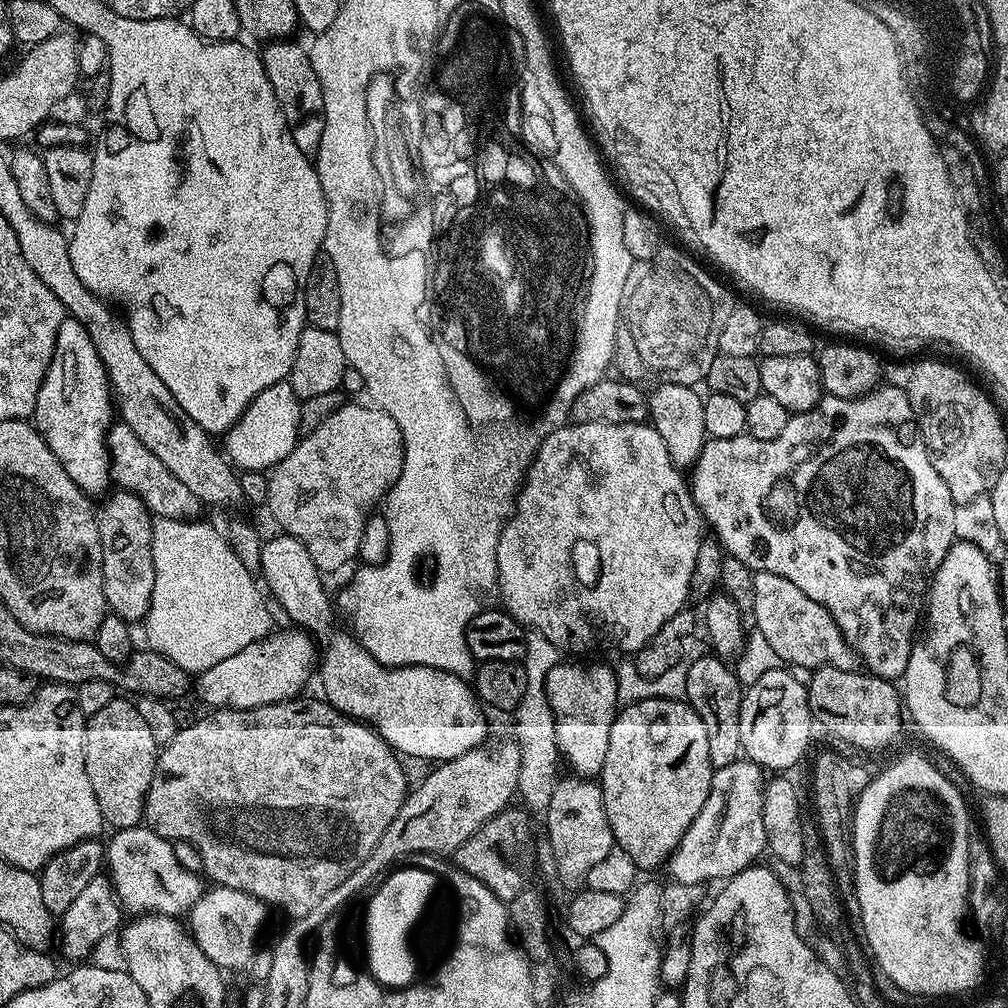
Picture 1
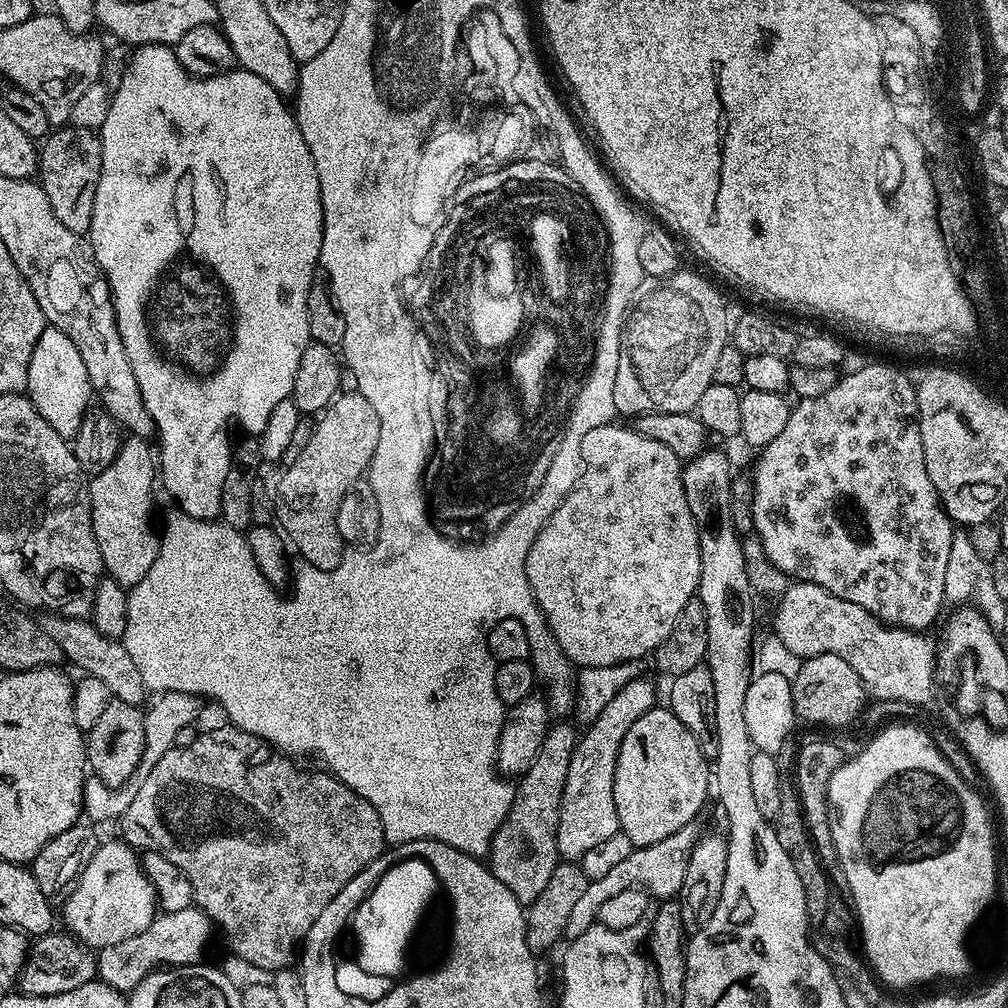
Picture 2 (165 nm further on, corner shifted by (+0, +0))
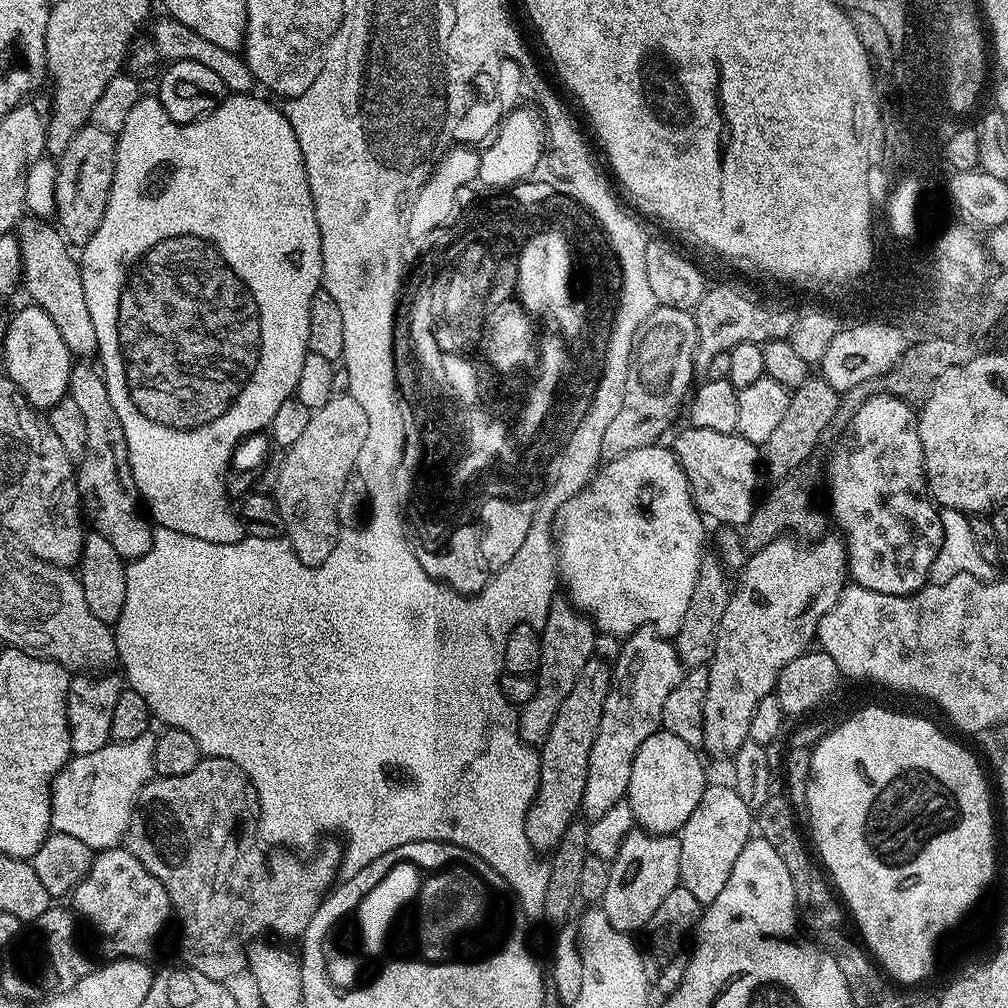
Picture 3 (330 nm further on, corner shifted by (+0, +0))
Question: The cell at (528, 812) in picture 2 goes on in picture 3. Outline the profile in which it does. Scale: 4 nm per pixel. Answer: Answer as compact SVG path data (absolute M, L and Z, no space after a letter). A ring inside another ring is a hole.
M593 658L586 662L582 674L578 674L578 682L570 689L570 695L562 702L558 710L558 718L554 718L554 726L550 726L550 734L544 744L539 745L540 785L536 797L528 807L526 822L526 838L537 853L548 854L566 834L566 830L577 819L582 802L582 790L586 790L586 770L590 766L590 746L594 746L594 738L598 734L598 722L602 722L602 706L606 702L606 694L612 685L612 668L609 661Z

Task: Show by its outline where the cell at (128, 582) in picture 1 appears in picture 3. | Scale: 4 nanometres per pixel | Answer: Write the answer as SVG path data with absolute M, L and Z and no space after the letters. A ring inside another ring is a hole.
M92 362L73 363L68 383L68 396L78 402L78 410L82 410L82 418L86 421L86 450L78 462L76 485L87 523L92 523L95 532L102 534L125 562L131 562L150 550L153 525L142 511L140 491L130 470L126 434L122 434L122 422L118 422L118 413L110 402L104 374L95 363L88 363Z

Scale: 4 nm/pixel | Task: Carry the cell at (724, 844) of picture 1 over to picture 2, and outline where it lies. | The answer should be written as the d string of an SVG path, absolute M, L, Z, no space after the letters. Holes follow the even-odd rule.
M693 822L682 826L678 834L670 834L670 838L662 838L662 842L654 842L645 848L633 847L632 853L622 862L617 862L607 874L602 874L602 878L589 880L586 891L579 896L578 903L572 907L570 922L566 922L565 937L573 941L585 935L590 925L597 923L602 905L609 898L614 898L614 894L622 894L622 890L640 888L652 898L675 897L684 884L688 859L702 836L698 825L699 823Z

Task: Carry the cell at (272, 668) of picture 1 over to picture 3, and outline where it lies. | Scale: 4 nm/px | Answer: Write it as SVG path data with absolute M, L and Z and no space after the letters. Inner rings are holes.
M151 731L138 738L109 742L94 754L73 755L52 782L52 832L71 834L93 850L117 847L136 809L136 799L153 779L156 736Z

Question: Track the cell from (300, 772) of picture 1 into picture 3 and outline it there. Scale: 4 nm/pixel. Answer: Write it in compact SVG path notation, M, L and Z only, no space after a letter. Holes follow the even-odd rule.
M204 756L198 762L198 766L194 766L194 770L190 770L190 774L156 776L149 780L147 786L140 792L139 798L136 799L136 809L132 811L128 828L124 831L123 847L127 848L130 854L134 854L134 858L138 858L138 862L142 862L142 866L146 866L146 870L150 870L150 874L154 874L154 878L158 878L158 882L162 882L162 886L166 886L166 894L172 903L175 919L177 921L180 919L180 956L184 959L181 961L187 967L193 968L198 974L206 974L206 978L211 980L228 982L239 977L246 968L248 945L265 934L271 934L276 938L284 938L280 936L293 936L293 938L303 936L306 926L310 926L310 918L314 918L314 910L318 910L318 906L324 901L324 897L328 895L330 889L338 880L341 857L337 853L335 856L328 848L321 847L315 853L317 856L313 860L306 861L305 864L296 858L297 853L292 850L268 850L270 852L264 853L259 848L261 845L258 843L257 808L256 789L247 774L241 771L239 766L222 757Z

